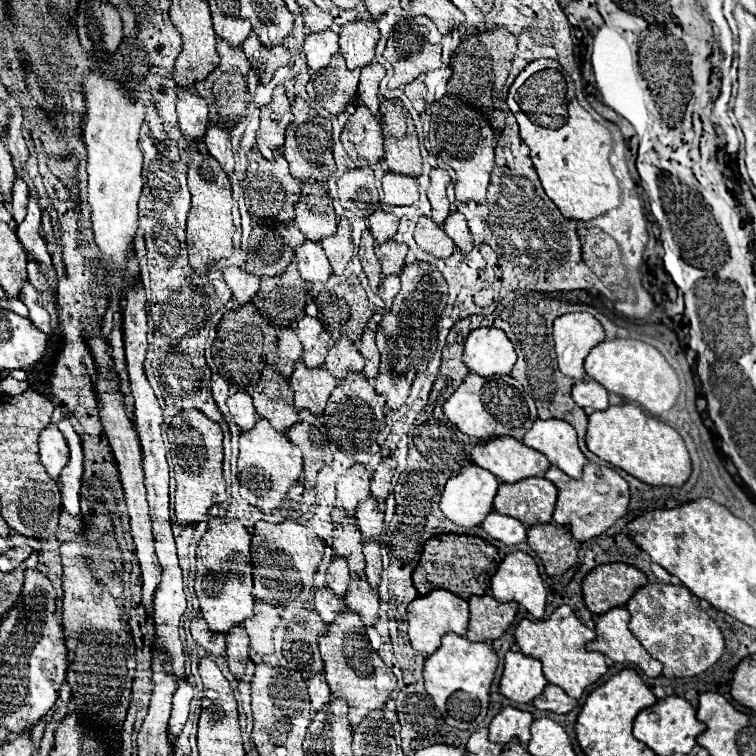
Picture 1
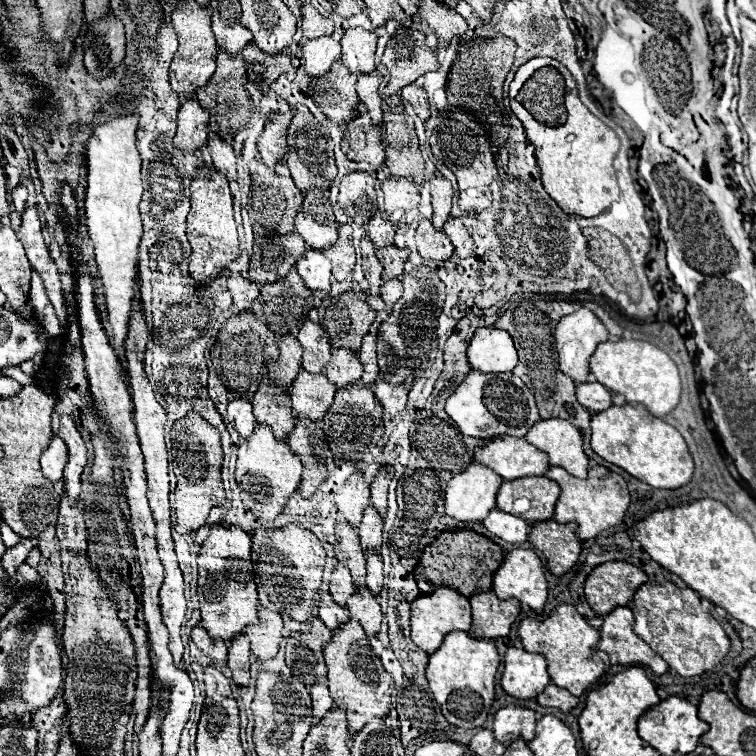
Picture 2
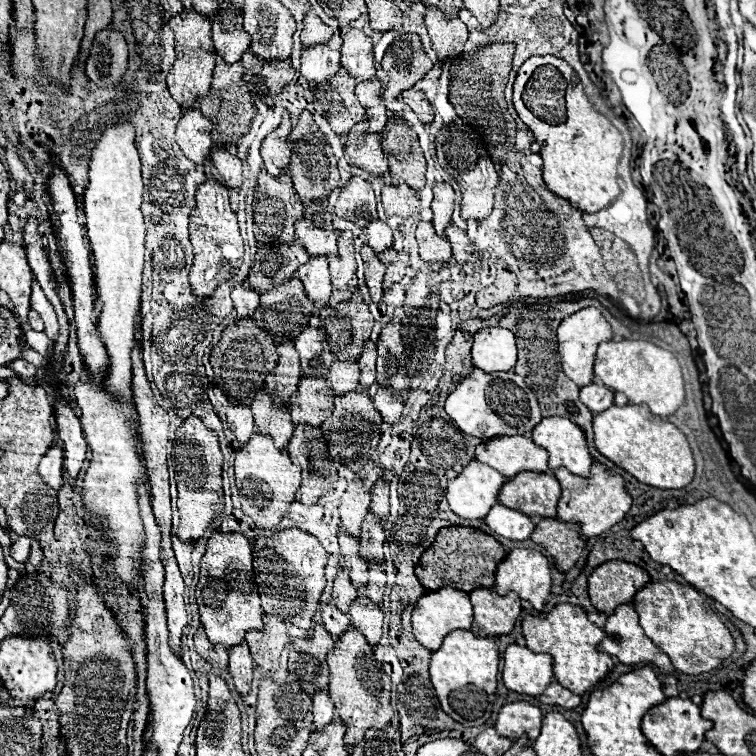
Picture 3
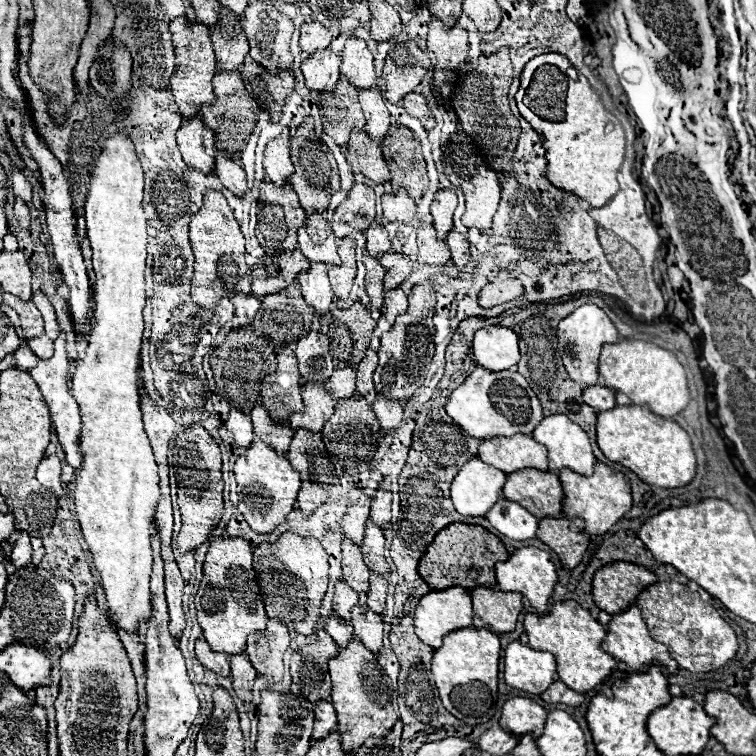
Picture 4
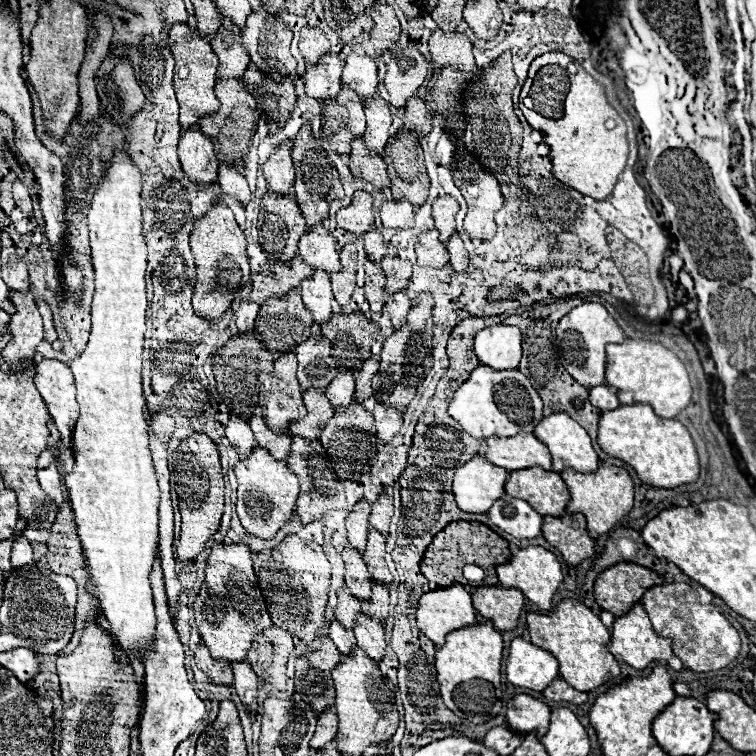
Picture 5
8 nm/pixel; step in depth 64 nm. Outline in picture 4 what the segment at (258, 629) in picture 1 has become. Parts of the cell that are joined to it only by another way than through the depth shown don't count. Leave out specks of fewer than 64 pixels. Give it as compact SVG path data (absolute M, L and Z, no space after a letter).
M268 620L270 632L254 632L248 636L248 658L260 676L268 676L274 684L284 678L284 652L290 648L288 628L280 622Z

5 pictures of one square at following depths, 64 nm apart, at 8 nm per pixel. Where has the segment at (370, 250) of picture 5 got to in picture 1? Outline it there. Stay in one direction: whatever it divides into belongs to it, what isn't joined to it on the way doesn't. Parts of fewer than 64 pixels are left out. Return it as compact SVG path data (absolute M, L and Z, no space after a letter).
M376 210L368 218L368 228L370 228L374 240L378 244L384 244L384 242L388 242L388 240L394 238L394 234L398 230L398 218L394 214L384 212L384 210Z

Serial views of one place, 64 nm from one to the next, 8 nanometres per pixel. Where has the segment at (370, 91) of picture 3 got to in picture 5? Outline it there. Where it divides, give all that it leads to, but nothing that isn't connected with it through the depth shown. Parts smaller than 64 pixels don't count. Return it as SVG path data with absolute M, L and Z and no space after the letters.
M374 96L372 100L368 100L364 104L364 112L366 112L366 134L364 134L364 144L370 152L374 154L382 154L384 152L384 146L390 138L388 130L390 130L390 124L392 124L392 118L390 118L390 110L388 110L388 104Z

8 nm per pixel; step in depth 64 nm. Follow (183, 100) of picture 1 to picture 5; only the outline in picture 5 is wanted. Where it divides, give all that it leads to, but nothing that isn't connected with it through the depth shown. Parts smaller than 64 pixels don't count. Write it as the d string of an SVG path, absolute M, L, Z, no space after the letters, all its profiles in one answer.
M198 126L186 130L178 142L178 156L184 174L196 186L210 186L218 176L218 160L214 156L212 142L200 132Z

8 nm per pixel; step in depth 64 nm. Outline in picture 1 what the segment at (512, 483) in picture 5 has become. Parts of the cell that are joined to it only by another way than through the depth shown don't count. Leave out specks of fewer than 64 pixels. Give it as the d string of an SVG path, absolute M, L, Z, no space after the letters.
M544 478L518 480L516 484L500 484L494 498L494 510L514 516L524 524L548 524L552 520L558 488Z

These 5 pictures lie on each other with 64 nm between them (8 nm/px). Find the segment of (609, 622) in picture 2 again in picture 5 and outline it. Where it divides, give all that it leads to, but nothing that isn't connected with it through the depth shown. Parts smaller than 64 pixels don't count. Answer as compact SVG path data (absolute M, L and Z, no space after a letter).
M634 604L632 610L620 618L614 620L614 626L612 626L612 638L608 642L608 650L616 656L620 654L622 660L626 664L630 664L632 668L636 670L644 670L650 662L656 662L656 660L664 660L672 670L682 670L684 664L682 660L672 652L672 640L668 638L662 638L654 632L652 624L650 624L650 618L646 614L646 608L642 604Z

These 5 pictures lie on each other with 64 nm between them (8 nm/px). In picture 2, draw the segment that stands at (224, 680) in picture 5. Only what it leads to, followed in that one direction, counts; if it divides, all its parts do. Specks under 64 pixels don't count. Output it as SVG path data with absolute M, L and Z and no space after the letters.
M196 626L196 628L192 630L192 640L194 640L194 644L200 648L200 652L204 652L212 662L226 664L228 648L226 648L226 644L224 644L222 640L212 640L202 626Z

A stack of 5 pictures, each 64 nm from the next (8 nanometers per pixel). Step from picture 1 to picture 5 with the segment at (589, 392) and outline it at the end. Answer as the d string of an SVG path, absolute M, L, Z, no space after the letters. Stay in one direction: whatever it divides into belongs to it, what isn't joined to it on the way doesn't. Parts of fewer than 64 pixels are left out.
M596 386L590 390L590 402L600 410L614 410L620 406L616 392L610 386Z

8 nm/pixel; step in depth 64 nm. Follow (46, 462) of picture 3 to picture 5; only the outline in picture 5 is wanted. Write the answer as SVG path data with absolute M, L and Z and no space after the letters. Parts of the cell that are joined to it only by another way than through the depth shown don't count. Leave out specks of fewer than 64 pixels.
M50 464L48 468L38 470L38 482L40 482L42 490L46 492L46 496L50 498L50 502L60 508L64 504L64 496L62 496L62 482L60 482L60 474L58 474L56 466Z

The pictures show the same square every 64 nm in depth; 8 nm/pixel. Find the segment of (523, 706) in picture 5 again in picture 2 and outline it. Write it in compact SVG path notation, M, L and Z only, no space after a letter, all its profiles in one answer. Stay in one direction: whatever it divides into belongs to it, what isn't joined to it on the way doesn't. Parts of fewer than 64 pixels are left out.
M508 706L508 708L500 708L496 712L494 718L494 736L496 740L502 742L514 742L518 740L518 736L522 740L532 740L532 736L536 734L536 722L538 722L540 714L530 710L530 708L522 708L522 706Z

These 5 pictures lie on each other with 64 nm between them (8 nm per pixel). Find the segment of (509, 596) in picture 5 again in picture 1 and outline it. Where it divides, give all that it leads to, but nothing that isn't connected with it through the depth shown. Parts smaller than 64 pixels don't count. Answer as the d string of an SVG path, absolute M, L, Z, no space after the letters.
M492 596L472 598L468 600L468 604L470 604L470 624L466 638L472 642L498 640L514 622L514 616L518 612L516 602L498 602Z

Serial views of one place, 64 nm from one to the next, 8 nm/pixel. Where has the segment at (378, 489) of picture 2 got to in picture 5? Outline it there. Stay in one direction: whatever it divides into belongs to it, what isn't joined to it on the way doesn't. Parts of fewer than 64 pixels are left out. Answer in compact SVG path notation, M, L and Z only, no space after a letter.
M380 496L374 504L372 504L372 514L370 514L370 526L374 526L382 536L388 536L388 528L390 528L390 518L392 518L392 502L388 500L388 496Z

